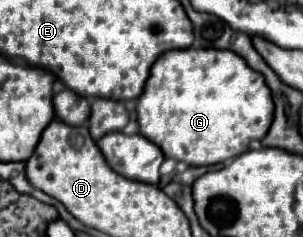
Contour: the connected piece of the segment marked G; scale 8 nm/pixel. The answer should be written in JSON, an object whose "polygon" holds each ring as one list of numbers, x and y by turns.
{"polygon":[[169,50,151,66,145,90,137,98,137,122,139,134,155,142,163,150,165,158,181,160,191,166,209,166,235,158,249,150,251,140,265,138,269,122,273,122,273,100,263,74,249,70,247,62,231,50]]}

